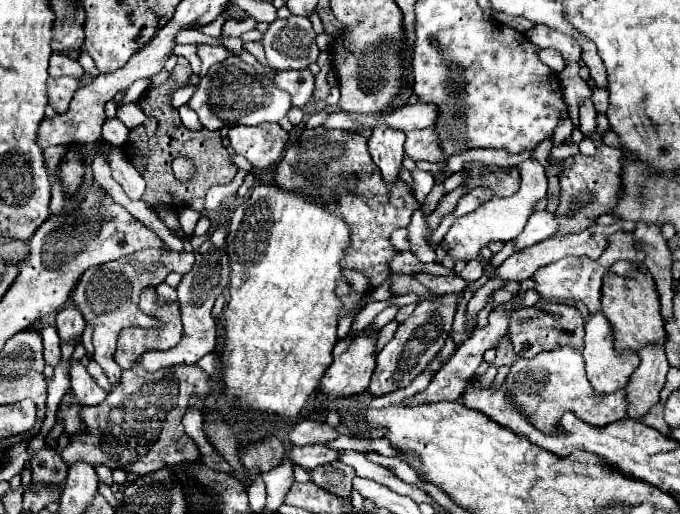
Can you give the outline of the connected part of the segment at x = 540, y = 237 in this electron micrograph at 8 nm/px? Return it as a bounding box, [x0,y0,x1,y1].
[513,211,559,251]

